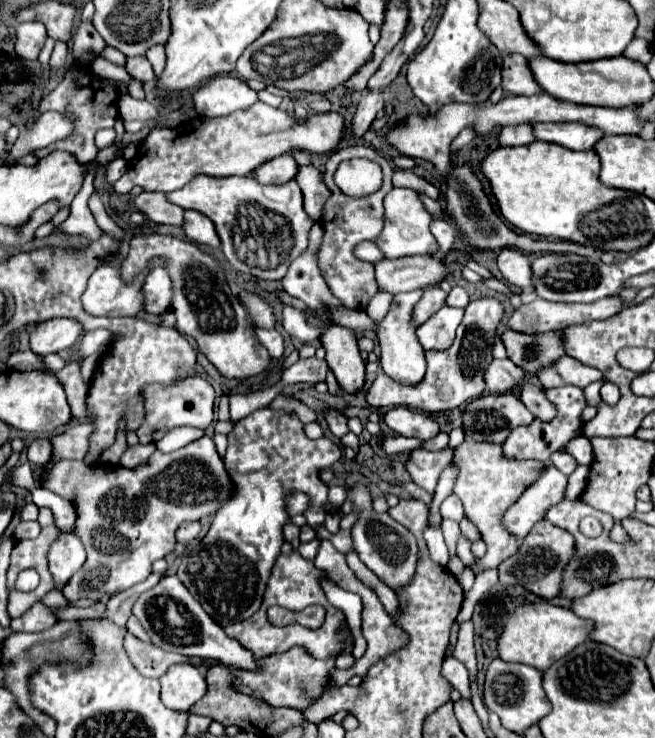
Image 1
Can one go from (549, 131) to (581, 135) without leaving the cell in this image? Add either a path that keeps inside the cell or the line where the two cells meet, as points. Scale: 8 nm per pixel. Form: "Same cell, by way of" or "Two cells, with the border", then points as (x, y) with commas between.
Same cell, by way of (565, 136)

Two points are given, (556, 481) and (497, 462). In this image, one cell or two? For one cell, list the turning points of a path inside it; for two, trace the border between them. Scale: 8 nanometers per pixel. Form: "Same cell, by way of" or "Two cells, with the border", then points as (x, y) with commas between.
Two cells, with the border (520, 542), (517, 536), (514, 536), (504, 526), (503, 519), (505, 513), (532, 484), (535, 484), (540, 479), (540, 476), (546, 473), (549, 465)

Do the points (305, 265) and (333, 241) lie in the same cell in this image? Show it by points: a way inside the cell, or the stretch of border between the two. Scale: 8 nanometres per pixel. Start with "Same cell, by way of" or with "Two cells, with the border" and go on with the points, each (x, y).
Two cells, with the border (319, 222), (323, 228), (323, 242), (317, 253), (317, 263), (320, 267), (322, 278), (324, 278), (332, 294), (338, 300), (341, 300), (342, 306)

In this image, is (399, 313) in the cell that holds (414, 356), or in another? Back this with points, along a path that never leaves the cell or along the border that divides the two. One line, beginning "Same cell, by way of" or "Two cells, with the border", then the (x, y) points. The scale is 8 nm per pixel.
Same cell, by way of (404, 338)

